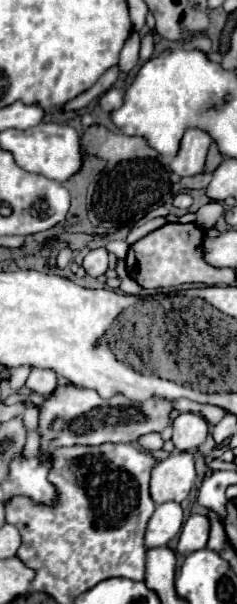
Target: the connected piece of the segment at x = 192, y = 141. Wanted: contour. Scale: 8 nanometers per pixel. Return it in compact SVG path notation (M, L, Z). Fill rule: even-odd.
M187 130L177 156L171 160L171 170L181 176L195 176L203 170L207 150L211 146L209 134L201 130Z

